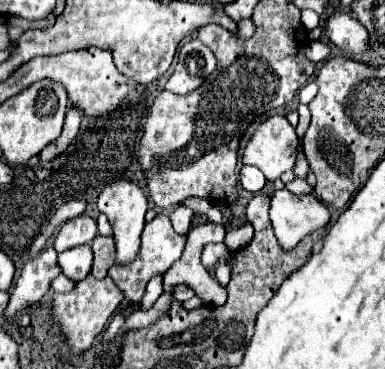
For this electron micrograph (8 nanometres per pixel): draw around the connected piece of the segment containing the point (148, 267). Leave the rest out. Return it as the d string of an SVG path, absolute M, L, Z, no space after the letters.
M154 217L150 223L146 223L144 233L142 233L142 245L140 245L140 253L136 257L136 261L132 265L124 265L124 269L120 269L120 265L110 267L108 275L116 281L116 285L124 291L128 301L140 301L146 289L146 283L156 277L156 275L164 275L166 269L180 259L182 251L186 245L186 235L180 237L176 235L176 231L172 229L172 223L168 217Z

